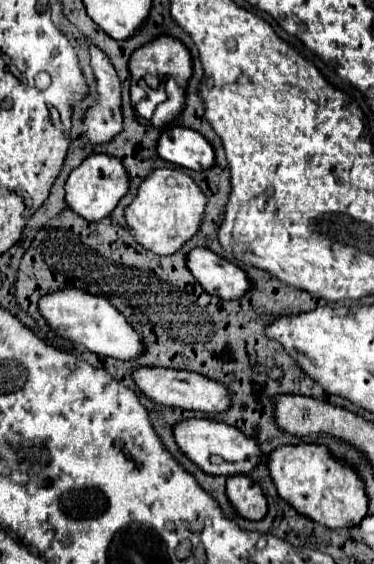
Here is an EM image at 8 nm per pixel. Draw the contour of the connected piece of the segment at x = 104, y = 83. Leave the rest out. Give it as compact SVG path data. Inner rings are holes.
M92 42L88 44L90 66L96 78L98 102L86 108L84 126L86 136L94 144L110 142L122 130L122 108L120 108L120 80L110 64L110 58Z

